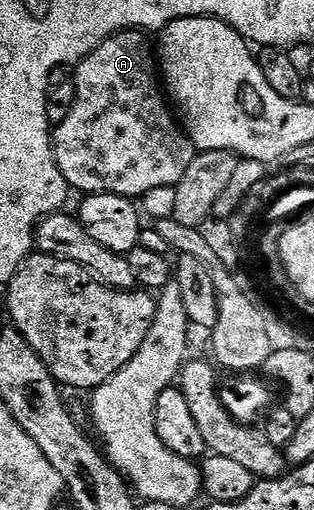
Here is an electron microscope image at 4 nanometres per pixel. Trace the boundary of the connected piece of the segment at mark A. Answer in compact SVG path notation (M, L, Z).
M125 29L106 38L89 57L75 66L74 111L70 111L66 123L55 126L52 150L66 183L75 192L77 189L80 195L113 193L119 197L139 199L146 191L154 191L154 187L176 186L182 175L186 175L186 167L190 167L196 157L198 150L178 124L162 88L153 42L151 45L144 37L147 36L141 30Z

